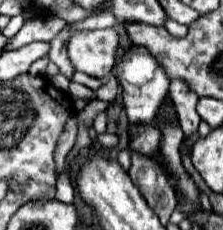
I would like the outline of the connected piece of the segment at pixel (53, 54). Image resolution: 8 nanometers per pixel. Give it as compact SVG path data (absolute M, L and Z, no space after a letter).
M61 30L61 32L51 40L49 60L51 60L51 62L55 62L55 64L59 66L61 74L63 74L67 80L71 80L71 76L73 76L75 68L73 68L73 64L71 64L69 56L67 56L67 48L65 48L67 38L69 38L69 32L67 32L67 30Z

